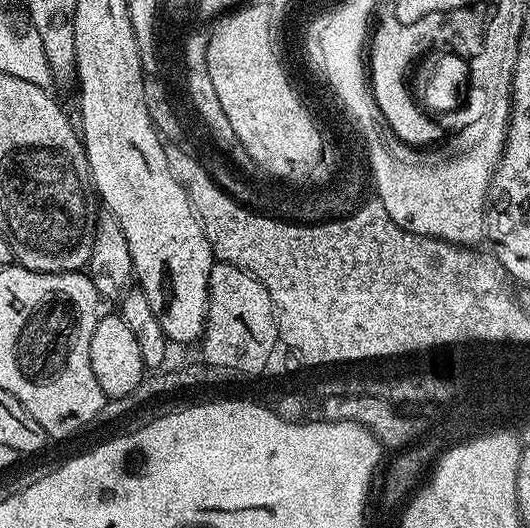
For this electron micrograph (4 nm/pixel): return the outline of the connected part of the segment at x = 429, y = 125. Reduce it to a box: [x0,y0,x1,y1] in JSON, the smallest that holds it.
[368,20,441,147]

